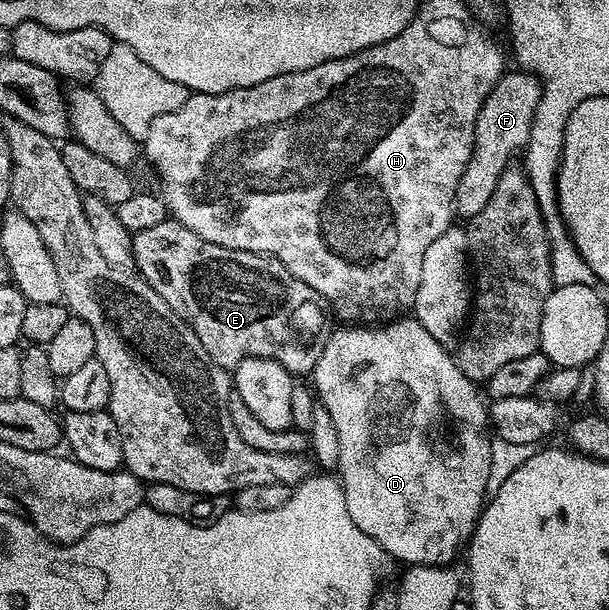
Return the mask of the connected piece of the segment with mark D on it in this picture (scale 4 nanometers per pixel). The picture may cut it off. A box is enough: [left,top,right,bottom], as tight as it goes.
[310,318,492,566]

